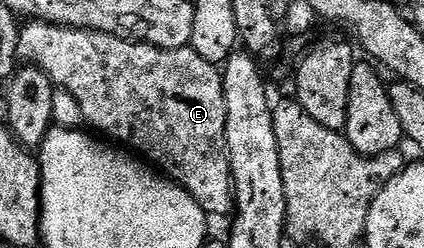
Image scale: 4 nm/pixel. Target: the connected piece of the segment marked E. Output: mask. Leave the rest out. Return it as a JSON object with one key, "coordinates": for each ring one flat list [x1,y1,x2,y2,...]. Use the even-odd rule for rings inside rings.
{"coordinates":[[33,20,19,29,19,58,24,65,35,65,49,74,56,88,69,90,69,94,81,102,84,121,92,124,90,127,100,137,126,146,132,153,150,162,167,179,181,185,202,206,208,217,223,216,226,212,228,215,232,211,223,74,216,65,205,62,201,54,189,46,158,48,152,44,141,44,138,40,122,40,113,34,90,32,84,28,62,28,59,24]]}

